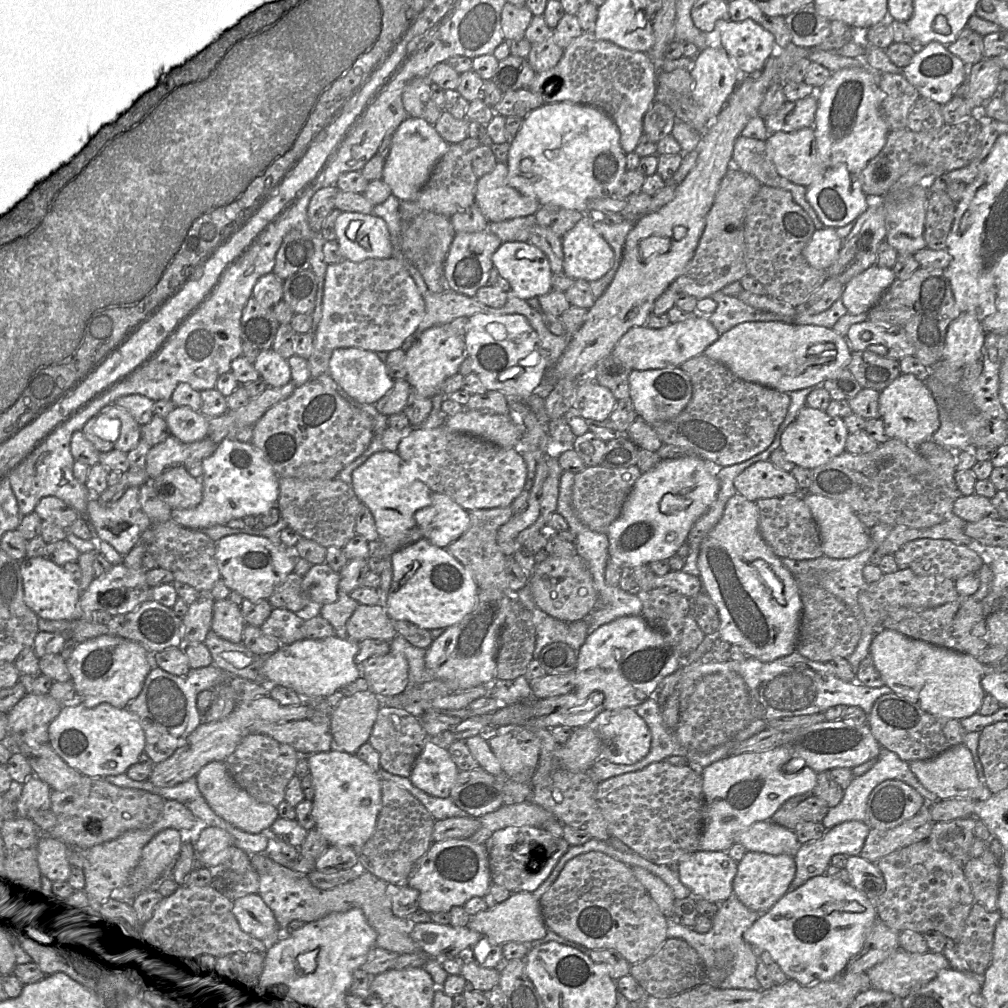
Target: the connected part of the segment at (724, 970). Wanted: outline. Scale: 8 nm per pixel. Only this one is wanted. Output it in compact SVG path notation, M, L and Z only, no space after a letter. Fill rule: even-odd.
M734 894L719 903L712 918L712 927L706 933L698 933L693 928L679 924L674 916L667 918L668 938L686 941L701 957L706 968L706 982L724 989L759 990L761 986L756 978L757 956L763 950L753 948L744 938L743 933L762 913L745 906Z

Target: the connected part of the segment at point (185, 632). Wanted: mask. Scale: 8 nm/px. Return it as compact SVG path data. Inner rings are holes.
M199 593L198 599L189 606L182 619L182 646L204 642L211 631L214 602L210 593Z

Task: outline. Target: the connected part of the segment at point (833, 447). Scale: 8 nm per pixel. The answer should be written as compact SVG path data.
M804 405L796 419L782 433L779 447L784 451L788 461L796 466L813 470L843 453L848 435L843 418L832 417L825 411Z

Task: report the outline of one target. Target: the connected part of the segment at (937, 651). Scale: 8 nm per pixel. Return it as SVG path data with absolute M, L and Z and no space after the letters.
M883 629L871 642L870 655L884 685L933 715L957 720L968 718L978 713L986 696L981 686L981 679L985 675L982 666L970 654Z

